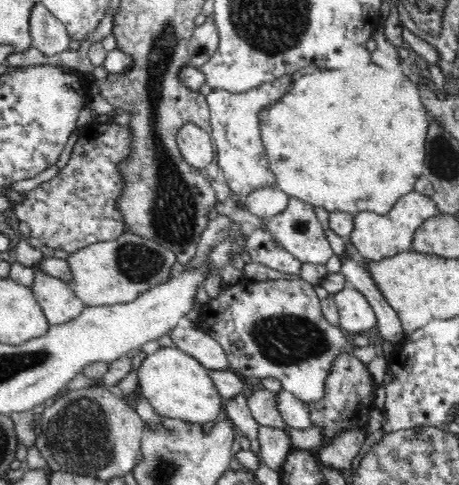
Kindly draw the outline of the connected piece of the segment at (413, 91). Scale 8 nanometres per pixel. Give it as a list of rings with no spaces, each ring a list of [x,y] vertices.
[[[371,63],[357,77],[347,75],[347,81],[343,81],[343,83],[341,83],[341,75],[345,75],[345,73],[343,71],[321,71],[321,73],[313,73],[313,75],[303,75],[297,83],[293,83],[293,89],[289,89],[278,103],[264,107],[260,112],[260,129],[261,140],[266,150],[265,154],[269,158],[271,170],[275,175],[276,186],[288,196],[309,202],[314,207],[323,207],[328,213],[344,211],[354,216],[363,211],[372,211],[379,215],[387,215],[393,209],[393,205],[399,201],[399,197],[403,197],[415,189],[417,181],[424,173],[427,129],[430,125],[428,114],[421,102],[419,89],[409,77],[403,74],[401,65],[388,70]]]

